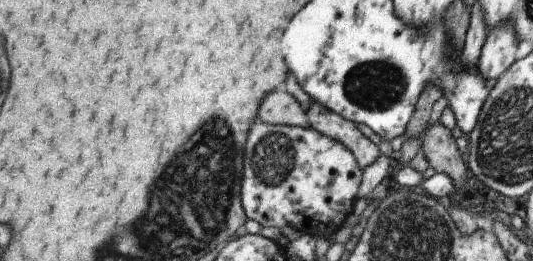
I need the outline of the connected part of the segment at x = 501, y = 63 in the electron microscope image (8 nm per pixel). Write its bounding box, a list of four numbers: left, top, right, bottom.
[476,23,516,89]

